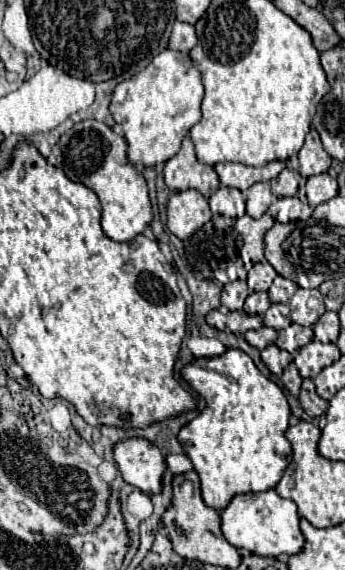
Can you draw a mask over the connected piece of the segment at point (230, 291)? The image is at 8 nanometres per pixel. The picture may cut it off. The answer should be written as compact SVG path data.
M235 280L235 282L229 282L229 284L223 286L221 304L227 306L229 310L241 310L247 296L249 296L247 282L245 280Z

